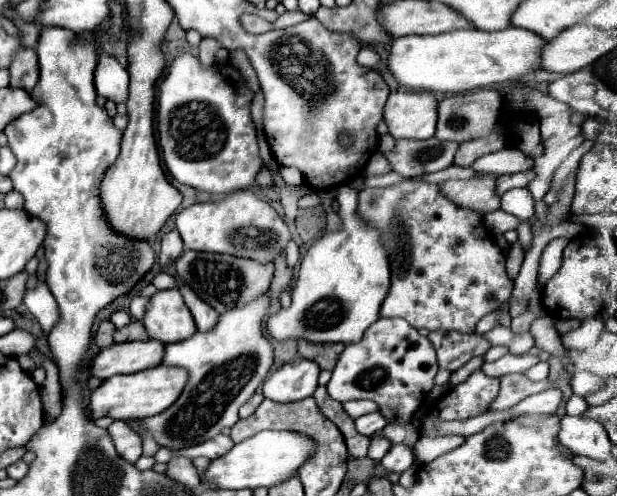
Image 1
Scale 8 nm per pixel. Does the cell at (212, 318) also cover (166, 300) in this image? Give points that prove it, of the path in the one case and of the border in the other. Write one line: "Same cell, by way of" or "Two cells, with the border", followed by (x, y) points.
Two cells, with the border (178, 286), (180, 292), (182, 293), (182, 298), (184, 299), (186, 306), (190, 309), (191, 315), (193, 316), (194, 322), (196, 323), (197, 331)

